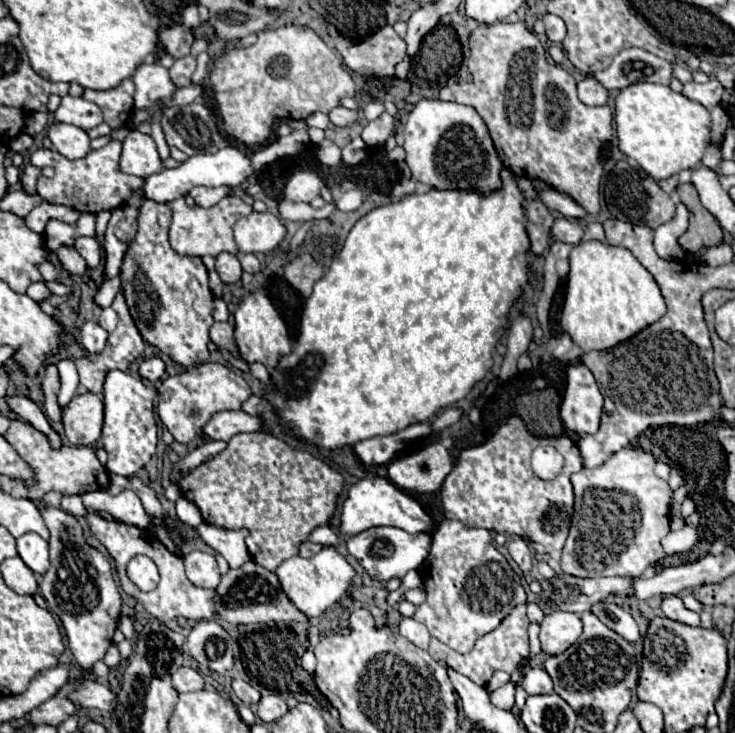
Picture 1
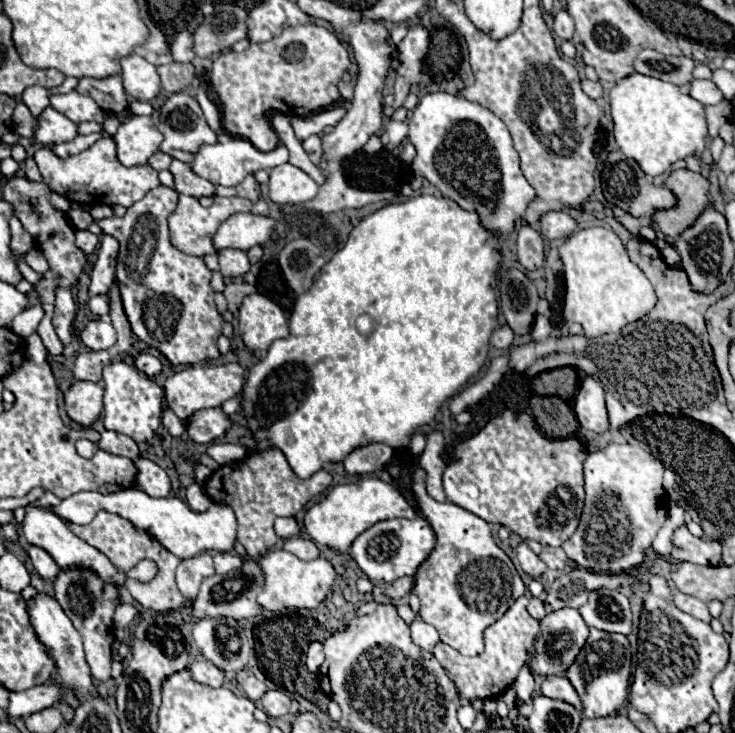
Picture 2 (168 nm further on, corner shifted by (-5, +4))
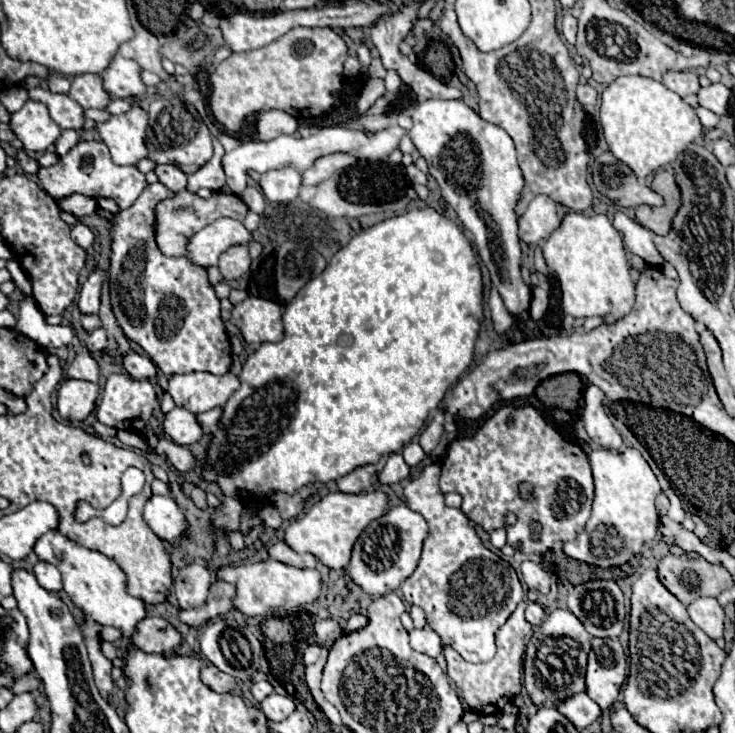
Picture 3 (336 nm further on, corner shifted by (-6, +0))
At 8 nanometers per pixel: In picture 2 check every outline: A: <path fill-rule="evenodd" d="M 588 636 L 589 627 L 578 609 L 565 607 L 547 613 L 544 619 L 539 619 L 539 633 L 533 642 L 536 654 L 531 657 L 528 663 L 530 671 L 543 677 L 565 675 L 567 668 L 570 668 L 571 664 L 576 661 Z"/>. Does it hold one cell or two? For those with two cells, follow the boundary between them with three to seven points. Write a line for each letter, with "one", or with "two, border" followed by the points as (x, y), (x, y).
A: one

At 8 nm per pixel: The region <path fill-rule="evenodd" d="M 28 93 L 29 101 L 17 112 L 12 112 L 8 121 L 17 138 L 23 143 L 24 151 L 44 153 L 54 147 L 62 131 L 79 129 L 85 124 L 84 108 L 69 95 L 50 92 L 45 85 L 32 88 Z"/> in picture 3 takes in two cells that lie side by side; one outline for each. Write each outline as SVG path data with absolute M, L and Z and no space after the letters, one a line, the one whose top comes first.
M39 86L28 90L29 99L47 106L49 115L62 131L79 129L85 124L84 108L69 95L50 92L46 86Z
M30 99L17 112L11 113L8 123L17 138L23 143L24 151L44 153L52 149L62 135L62 129L49 115L47 106Z

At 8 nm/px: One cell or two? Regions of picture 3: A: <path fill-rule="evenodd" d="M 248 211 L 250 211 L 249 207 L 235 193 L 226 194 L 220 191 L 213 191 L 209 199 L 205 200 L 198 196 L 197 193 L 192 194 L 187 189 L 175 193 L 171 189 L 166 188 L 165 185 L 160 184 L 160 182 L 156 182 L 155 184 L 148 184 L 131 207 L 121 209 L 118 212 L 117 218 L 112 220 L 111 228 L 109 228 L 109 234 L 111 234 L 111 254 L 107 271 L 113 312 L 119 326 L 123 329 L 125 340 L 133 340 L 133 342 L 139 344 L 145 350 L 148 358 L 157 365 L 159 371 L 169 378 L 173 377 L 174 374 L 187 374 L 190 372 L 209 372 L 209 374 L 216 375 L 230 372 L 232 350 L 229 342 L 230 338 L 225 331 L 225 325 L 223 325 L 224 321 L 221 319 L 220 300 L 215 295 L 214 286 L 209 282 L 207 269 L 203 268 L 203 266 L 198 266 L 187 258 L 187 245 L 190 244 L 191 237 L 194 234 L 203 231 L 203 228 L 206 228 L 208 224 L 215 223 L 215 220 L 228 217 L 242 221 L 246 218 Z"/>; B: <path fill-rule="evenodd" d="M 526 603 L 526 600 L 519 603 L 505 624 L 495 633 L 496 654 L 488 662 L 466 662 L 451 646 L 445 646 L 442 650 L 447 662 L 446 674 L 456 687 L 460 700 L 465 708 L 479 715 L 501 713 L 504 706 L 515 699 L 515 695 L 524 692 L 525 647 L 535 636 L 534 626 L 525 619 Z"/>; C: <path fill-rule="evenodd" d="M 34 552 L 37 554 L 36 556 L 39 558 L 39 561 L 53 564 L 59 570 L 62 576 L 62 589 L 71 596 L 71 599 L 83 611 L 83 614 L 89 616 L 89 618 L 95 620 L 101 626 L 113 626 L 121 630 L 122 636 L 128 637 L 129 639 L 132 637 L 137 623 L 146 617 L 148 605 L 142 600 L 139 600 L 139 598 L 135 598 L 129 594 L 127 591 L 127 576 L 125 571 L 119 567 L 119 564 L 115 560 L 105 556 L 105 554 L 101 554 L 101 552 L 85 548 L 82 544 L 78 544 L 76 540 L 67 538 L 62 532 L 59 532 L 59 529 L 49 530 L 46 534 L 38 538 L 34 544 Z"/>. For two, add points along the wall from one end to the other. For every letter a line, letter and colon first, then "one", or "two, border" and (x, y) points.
A: two, border (176, 193), (173, 197), (164, 199), (155, 209), (155, 240), (166, 255), (185, 256)
B: one
C: one

